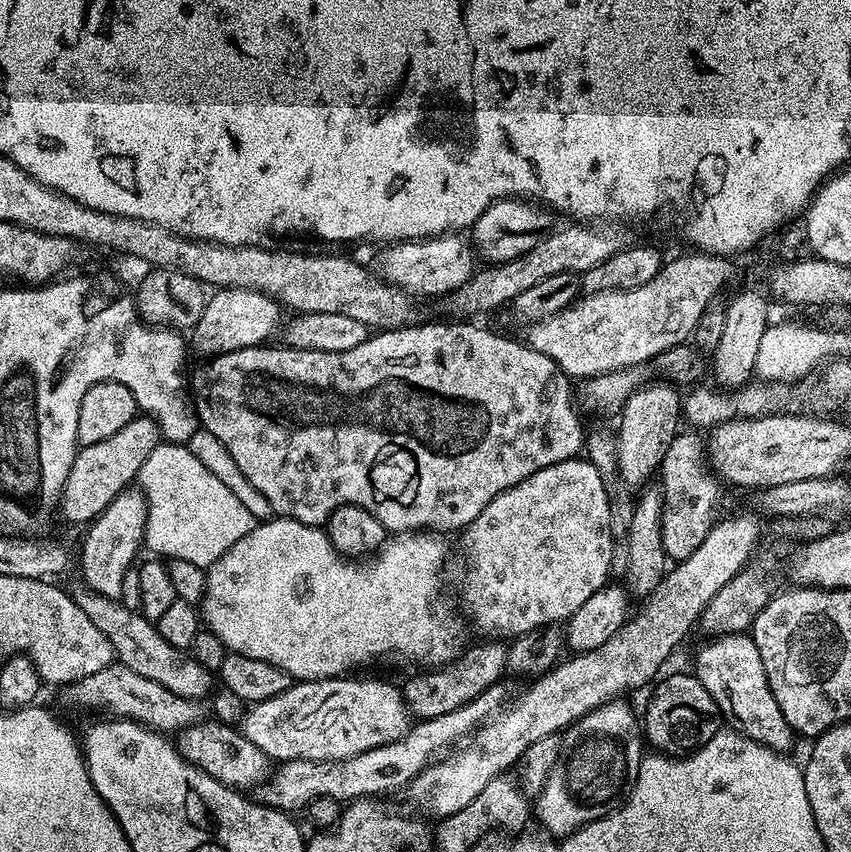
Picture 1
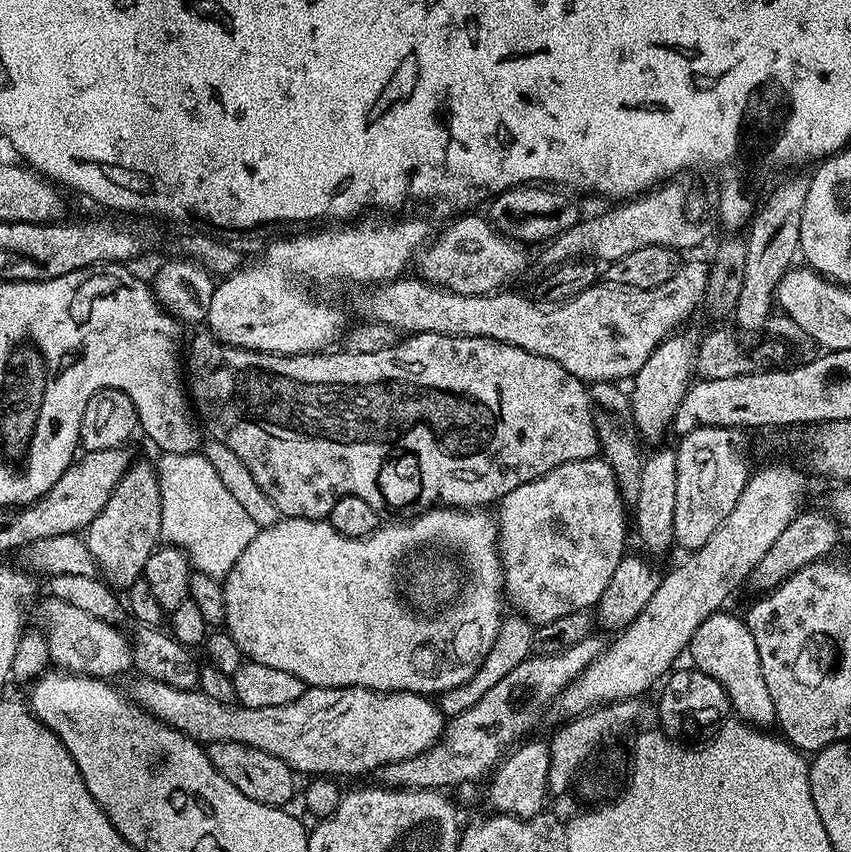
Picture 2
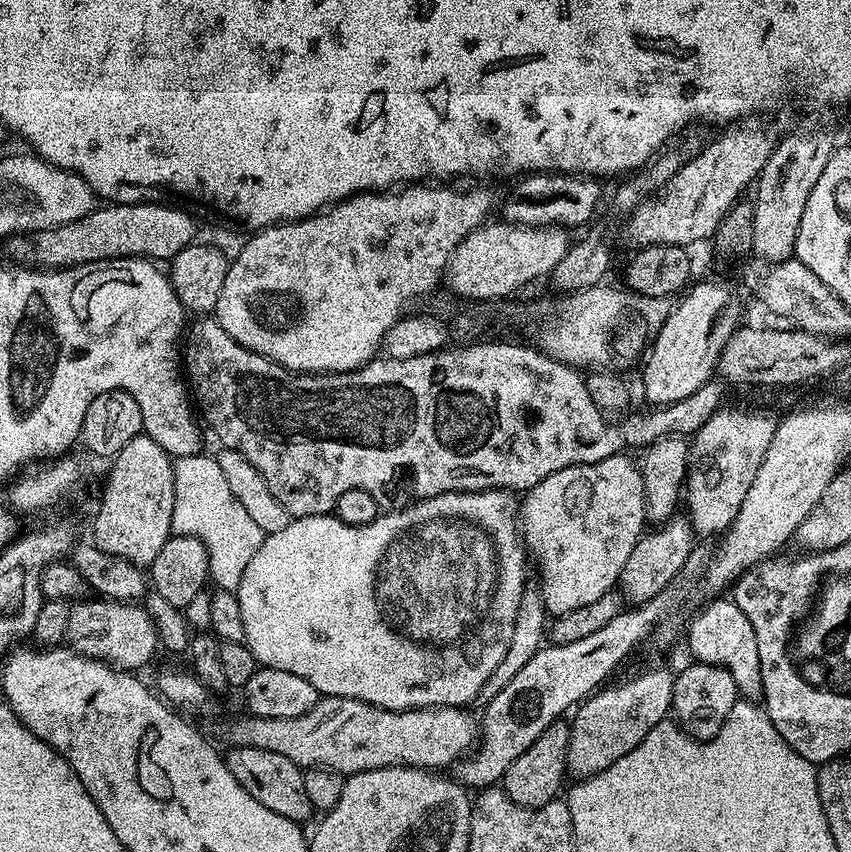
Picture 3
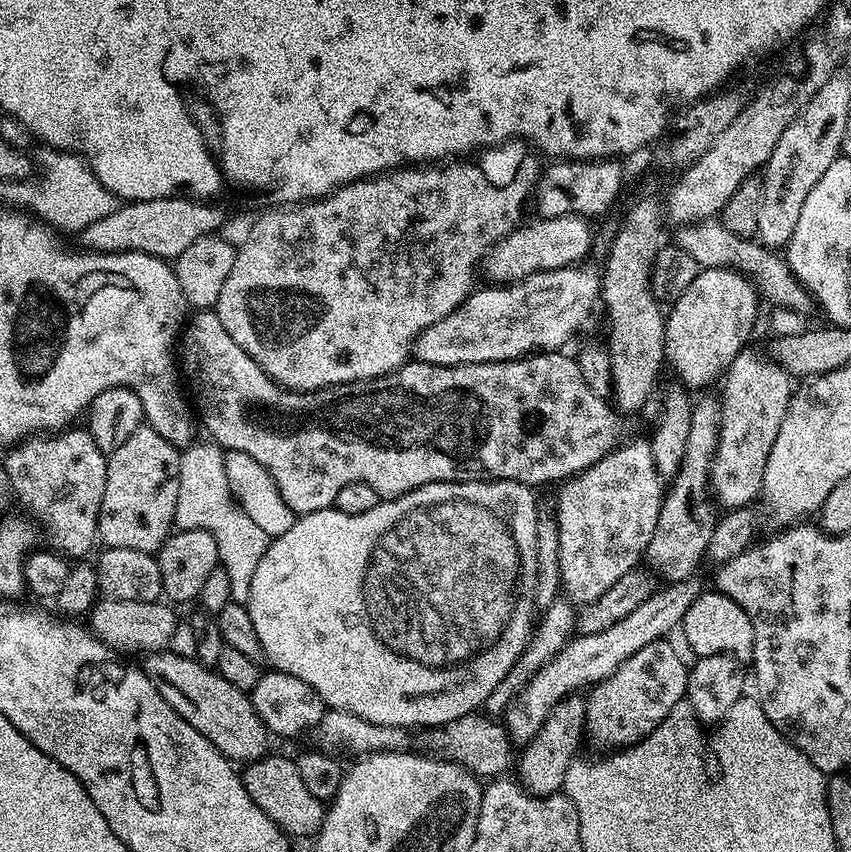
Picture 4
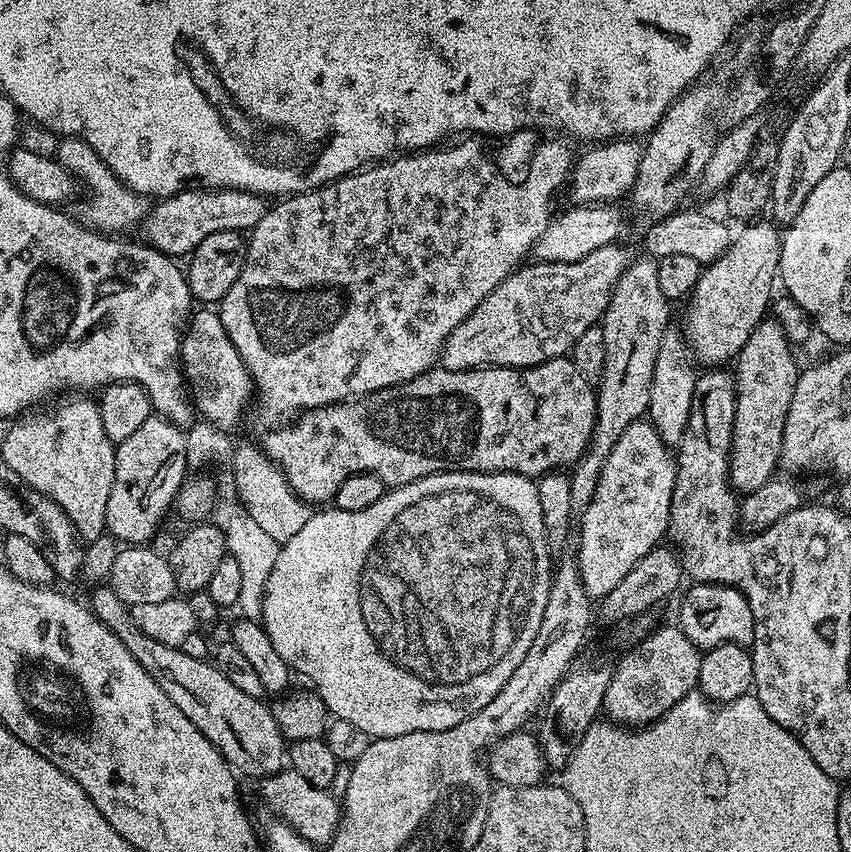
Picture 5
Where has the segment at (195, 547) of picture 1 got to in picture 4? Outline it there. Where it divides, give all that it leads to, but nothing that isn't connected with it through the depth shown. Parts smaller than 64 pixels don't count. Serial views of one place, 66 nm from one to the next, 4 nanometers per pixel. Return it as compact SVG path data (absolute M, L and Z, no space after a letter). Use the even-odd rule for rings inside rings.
M194 448L188 451L186 458L180 462L175 527L197 528L214 534L214 542L218 542L220 555L219 567L224 568L230 578L231 603L247 605L250 578L254 578L254 570L258 570L258 562L262 562L262 554L266 554L270 538L266 530L260 529L230 494L223 453L194 451Z

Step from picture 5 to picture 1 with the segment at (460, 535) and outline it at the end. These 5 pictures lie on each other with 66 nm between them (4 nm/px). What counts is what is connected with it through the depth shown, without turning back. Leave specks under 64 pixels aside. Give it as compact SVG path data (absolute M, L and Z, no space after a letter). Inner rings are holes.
M269 518L257 523L252 532L246 534L246 538L234 542L234 546L230 546L230 550L226 554L222 554L222 558L215 560L211 568L207 569L202 601L203 623L206 625L207 631L213 632L224 643L224 647L229 653L270 662L270 666L278 666L278 670L282 670L296 682L340 678L351 673L348 672L351 668L360 668L363 664L378 659L379 656L397 656L400 660L409 660L410 663L417 664L416 668L420 670L438 669L441 666L449 665L461 659L465 644L463 638L460 637L460 622L456 618L456 612L448 605L447 598L440 593L440 571L443 570L444 559L448 556L448 544L440 536L443 535L436 530L396 534L381 544L371 558L361 559L357 563L355 559L345 558L334 550L334 546L328 541L327 531L323 527L303 524L297 520Z

